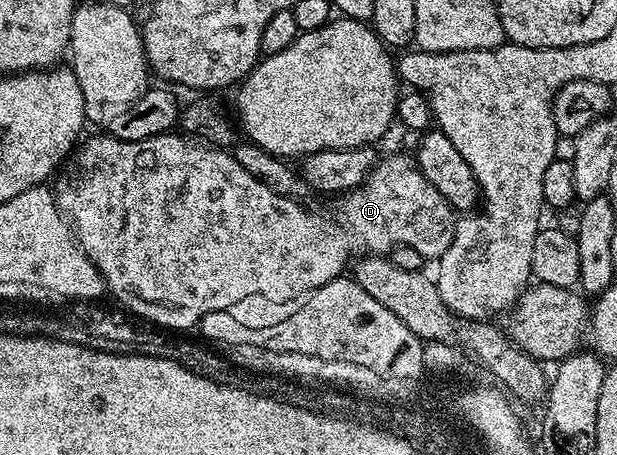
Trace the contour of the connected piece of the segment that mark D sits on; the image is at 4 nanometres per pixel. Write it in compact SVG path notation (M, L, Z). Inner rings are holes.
M175 131L164 132L161 136L146 138L138 142L130 142L124 139L115 139L113 136L101 134L87 138L73 151L69 157L66 169L68 176L59 178L54 184L54 195L56 204L61 213L67 217L74 229L77 243L83 249L103 277L107 291L113 292L119 303L123 305L129 313L151 322L164 330L188 330L195 329L199 325L200 319L211 312L227 313L228 308L235 304L240 304L243 300L248 300L251 296L261 296L264 300L273 300L280 304L283 300L296 300L313 292L315 288L326 286L326 282L337 280L339 276L345 275L344 267L351 265L354 258L363 258L369 254L388 254L396 247L409 247L418 250L425 258L439 258L446 254L450 242L454 238L456 229L457 213L452 205L438 194L430 182L420 173L416 166L416 161L411 155L408 156L388 156L377 159L376 164L368 174L368 179L356 188L335 197L336 205L328 208L325 212L311 212L308 208L303 208L299 199L274 194L270 186L258 182L254 174L249 174L247 170L242 170L242 166L236 161L235 155L231 151L209 146L193 137L177 134Z

